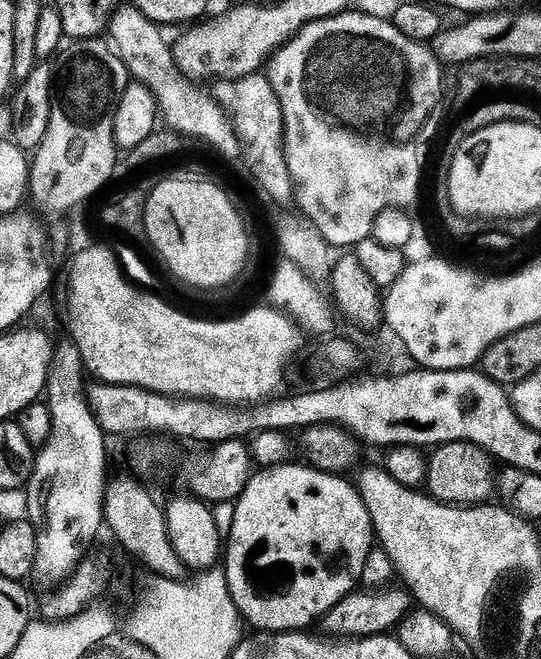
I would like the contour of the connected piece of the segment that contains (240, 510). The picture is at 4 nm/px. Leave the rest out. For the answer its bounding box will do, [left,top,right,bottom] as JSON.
[222,462,374,632]

